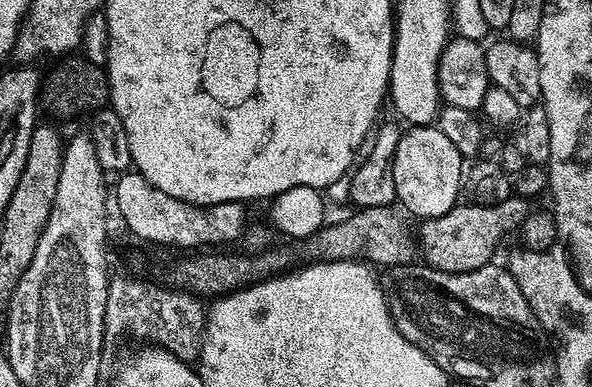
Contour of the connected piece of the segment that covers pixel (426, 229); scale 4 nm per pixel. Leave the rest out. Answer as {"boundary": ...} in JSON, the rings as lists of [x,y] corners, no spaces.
{"boundary":[[[512,194],[505,202],[491,205],[482,205],[478,202],[471,204],[456,203],[442,216],[435,216],[431,220],[422,223],[422,230],[419,230],[421,250],[426,254],[424,261],[430,268],[441,270],[445,273],[469,273],[480,269],[481,266],[492,263],[494,252],[499,244],[499,238],[509,230],[518,231],[524,224],[525,218],[535,210],[532,199],[525,196]]]}

